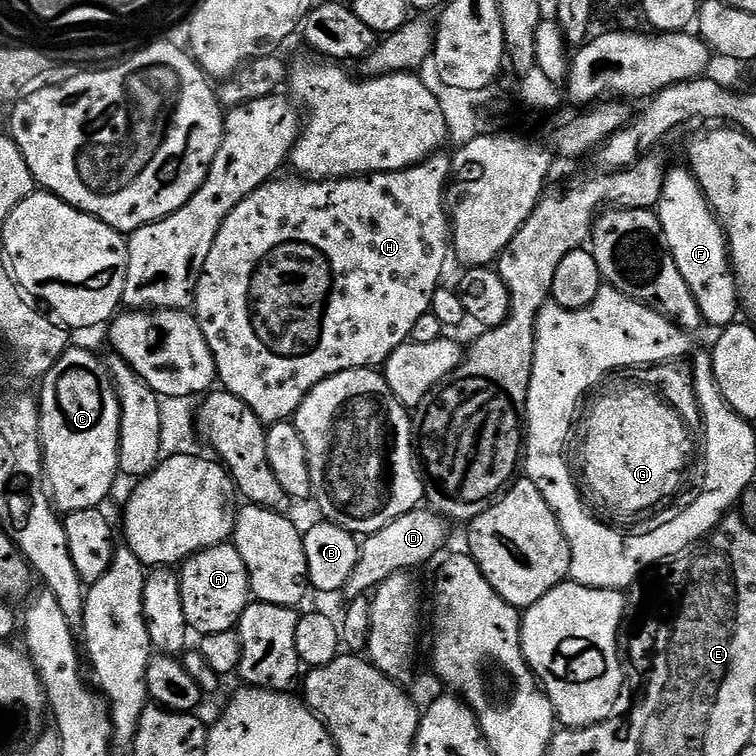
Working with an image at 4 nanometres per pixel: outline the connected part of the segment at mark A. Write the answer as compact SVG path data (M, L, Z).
M235 543L219 544L189 556L178 572L182 610L193 633L209 636L233 631L250 603L252 587L248 581L246 562L238 554Z

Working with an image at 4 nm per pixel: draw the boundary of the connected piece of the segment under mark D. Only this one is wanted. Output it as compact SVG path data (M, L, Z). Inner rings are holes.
M419 508L388 523L380 531L365 537L360 544L358 565L342 590L345 601L351 602L373 591L389 577L412 571L411 569L432 559L443 546L449 525L443 516L432 509Z

